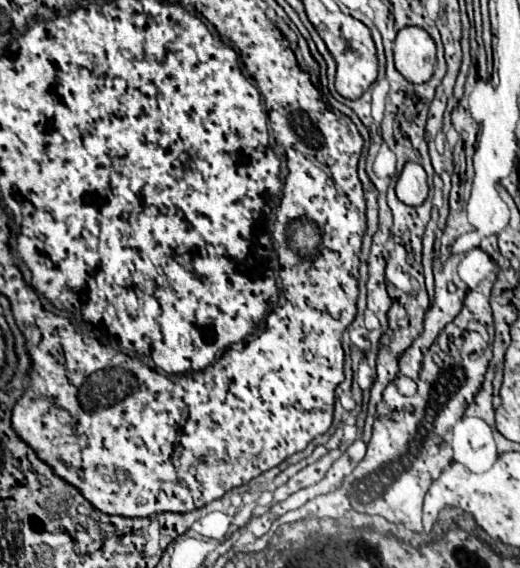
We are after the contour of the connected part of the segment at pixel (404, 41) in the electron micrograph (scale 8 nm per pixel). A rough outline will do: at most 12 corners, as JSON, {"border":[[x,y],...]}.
{"border":[[417,26],[395,38],[395,68],[411,84],[435,70],[435,42]]}

